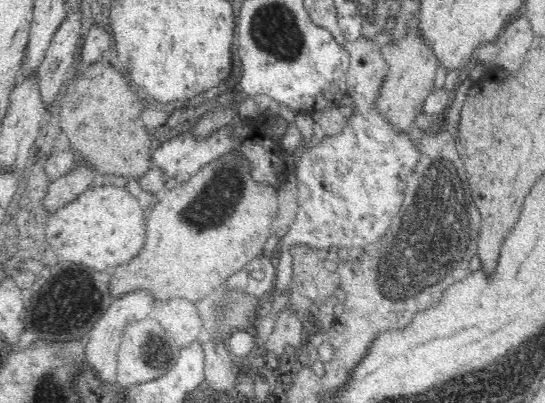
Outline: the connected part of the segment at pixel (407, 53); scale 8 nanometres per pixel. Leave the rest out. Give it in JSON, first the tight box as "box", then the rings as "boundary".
{"box":[374,31,439,133],"boundary":[[[407,31],[407,34],[410,35],[410,43],[392,42],[382,51],[384,60],[388,62],[388,75],[384,77],[378,98],[374,101],[374,108],[378,109],[392,126],[406,133],[415,127],[414,120],[422,101],[434,91],[434,79],[439,67],[436,54],[432,54],[432,50],[424,44],[420,31]]]}

